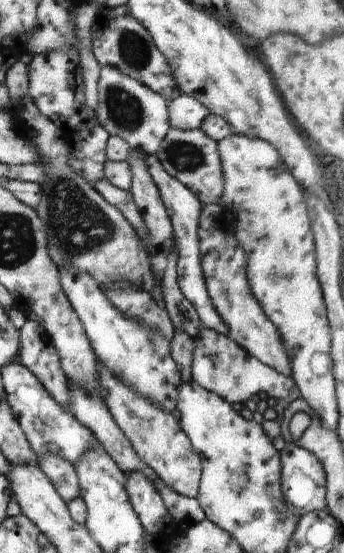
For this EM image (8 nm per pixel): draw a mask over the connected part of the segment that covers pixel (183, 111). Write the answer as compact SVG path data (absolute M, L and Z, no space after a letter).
M181 95L169 101L170 126L176 129L199 129L211 113L198 99Z

